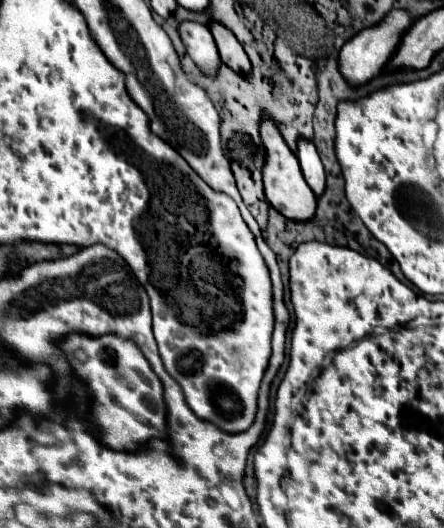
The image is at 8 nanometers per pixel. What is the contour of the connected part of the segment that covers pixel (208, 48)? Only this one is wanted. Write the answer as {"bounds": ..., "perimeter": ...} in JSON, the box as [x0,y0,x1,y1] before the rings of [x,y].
{"bounds":[177,21,221,73],"perimeter":[[[181,21],[177,27],[181,41],[187,49],[187,53],[191,55],[191,59],[205,71],[205,73],[215,73],[221,59],[219,59],[219,51],[215,47],[213,35],[209,33],[209,29],[201,23],[195,21]]]}

